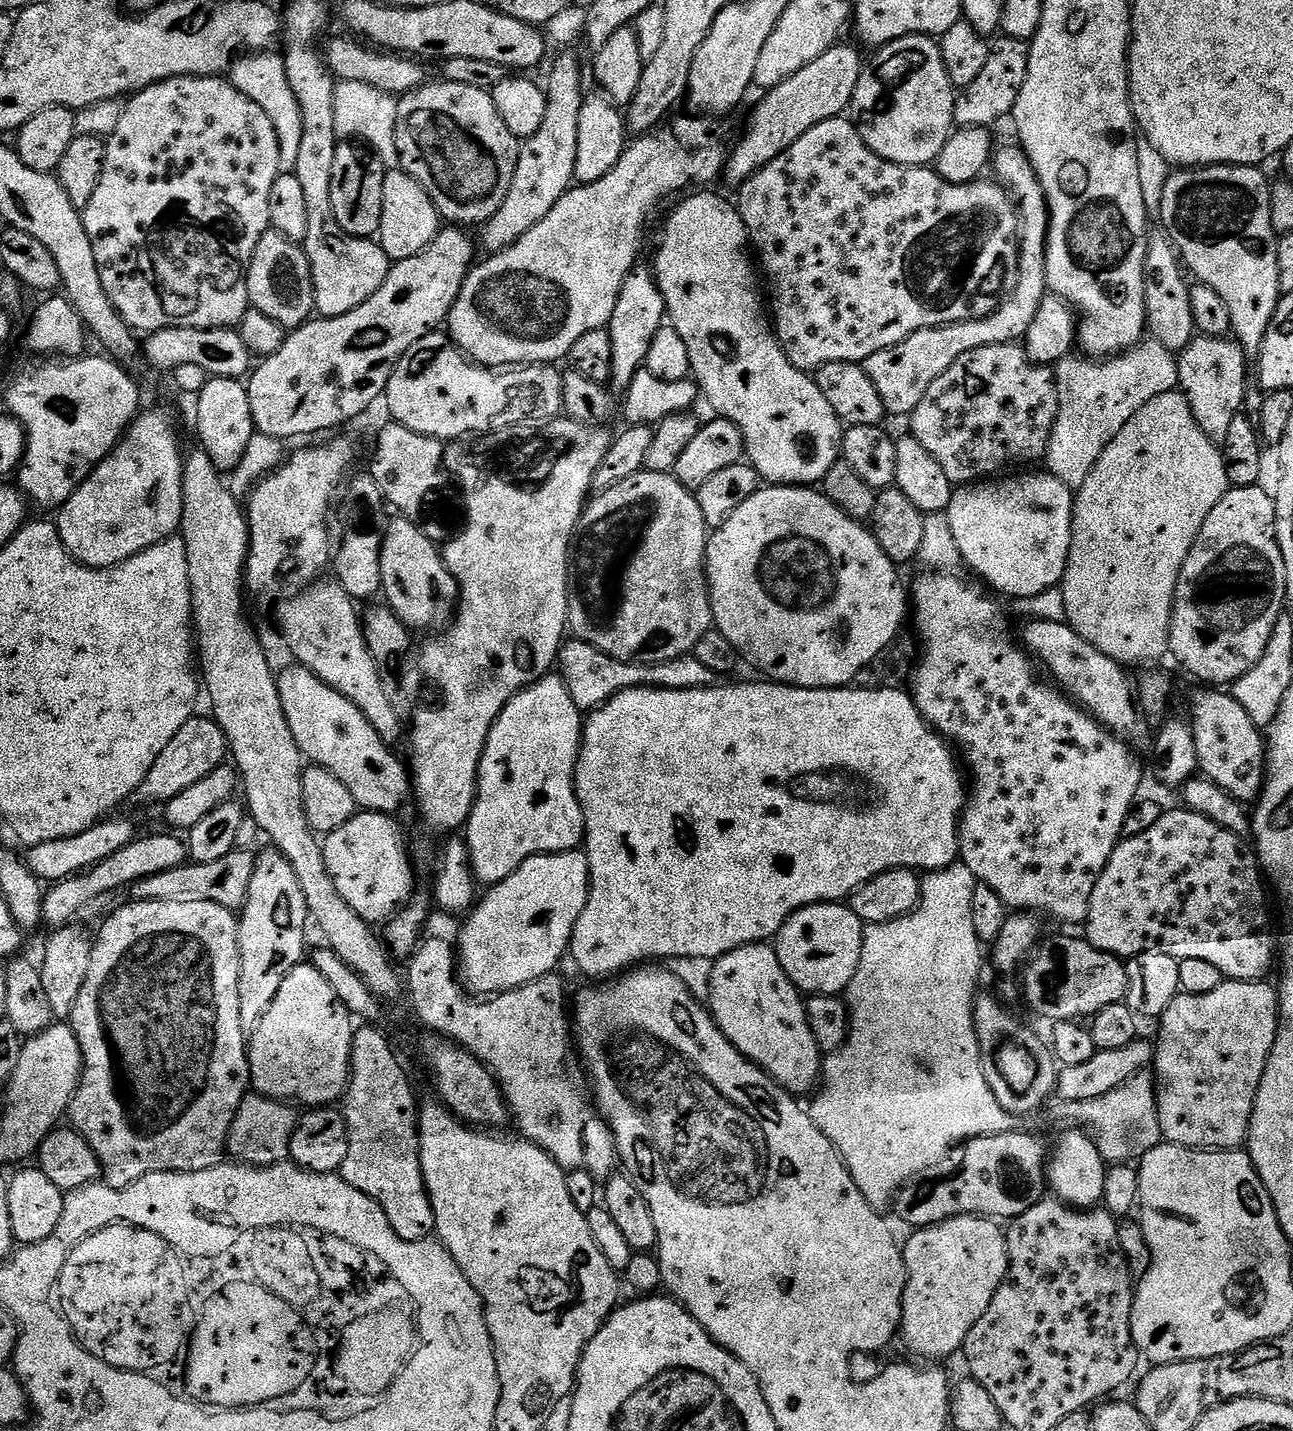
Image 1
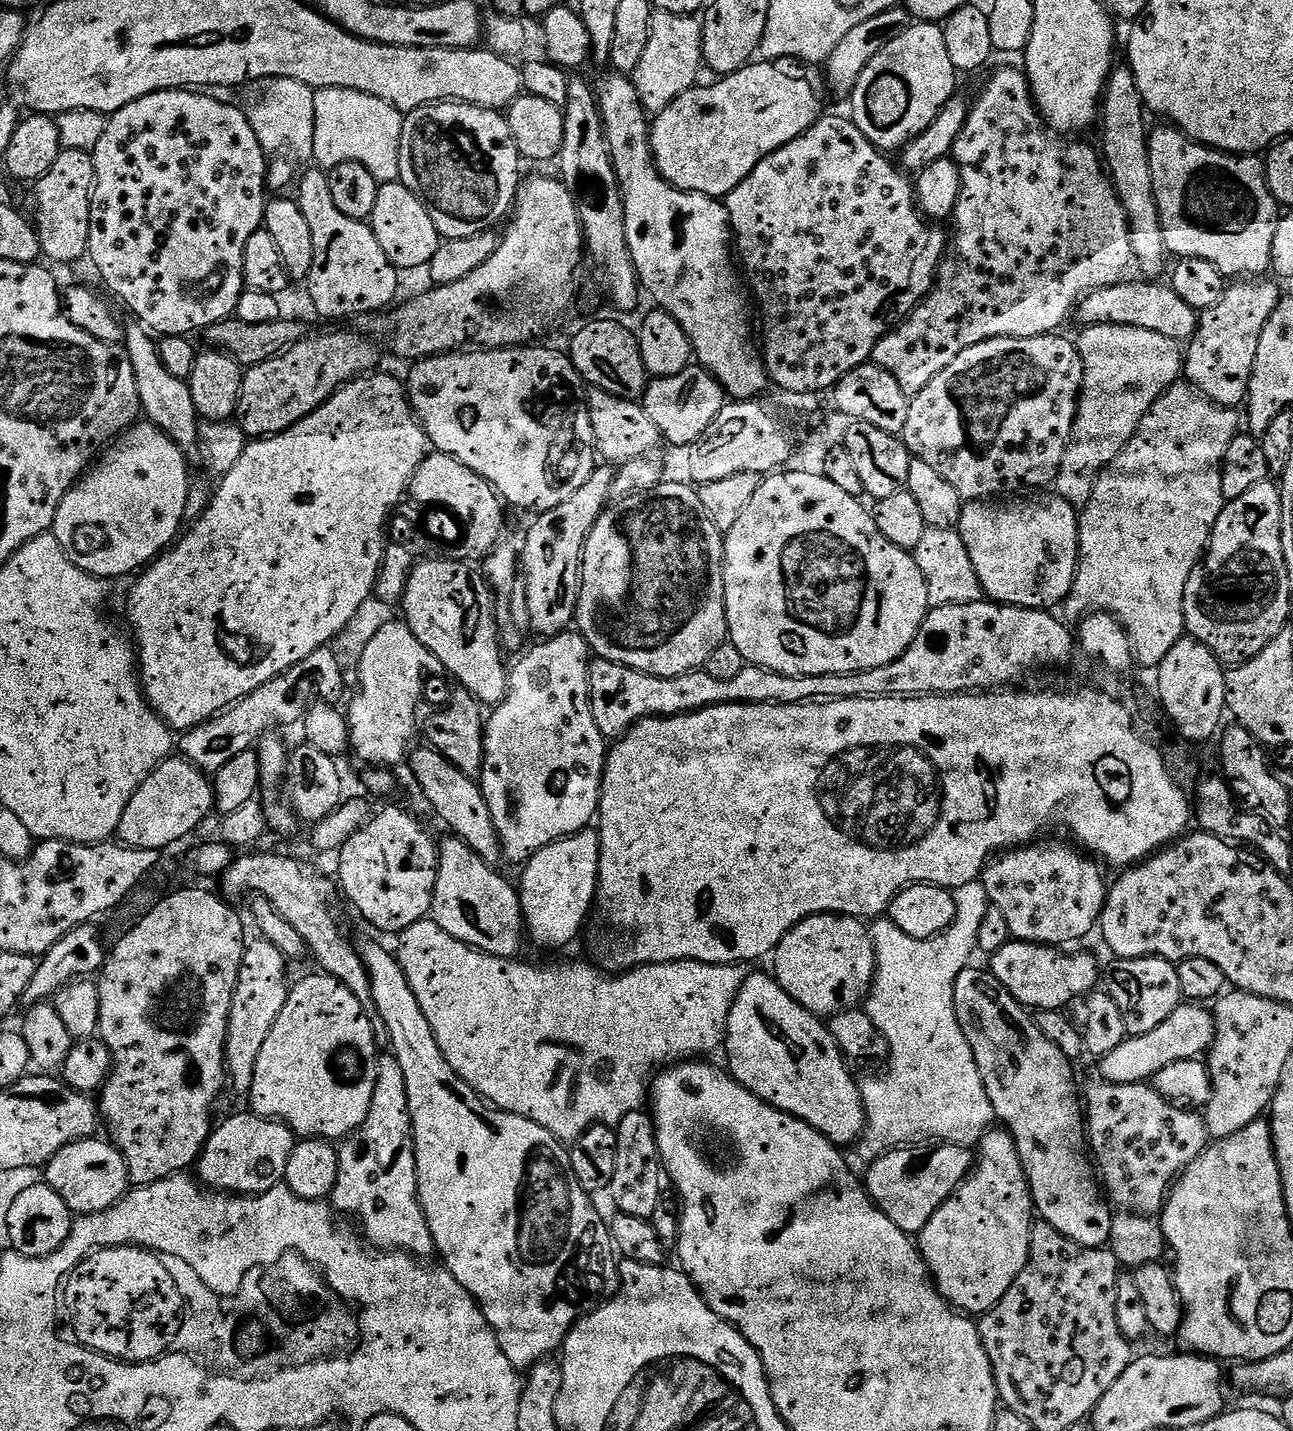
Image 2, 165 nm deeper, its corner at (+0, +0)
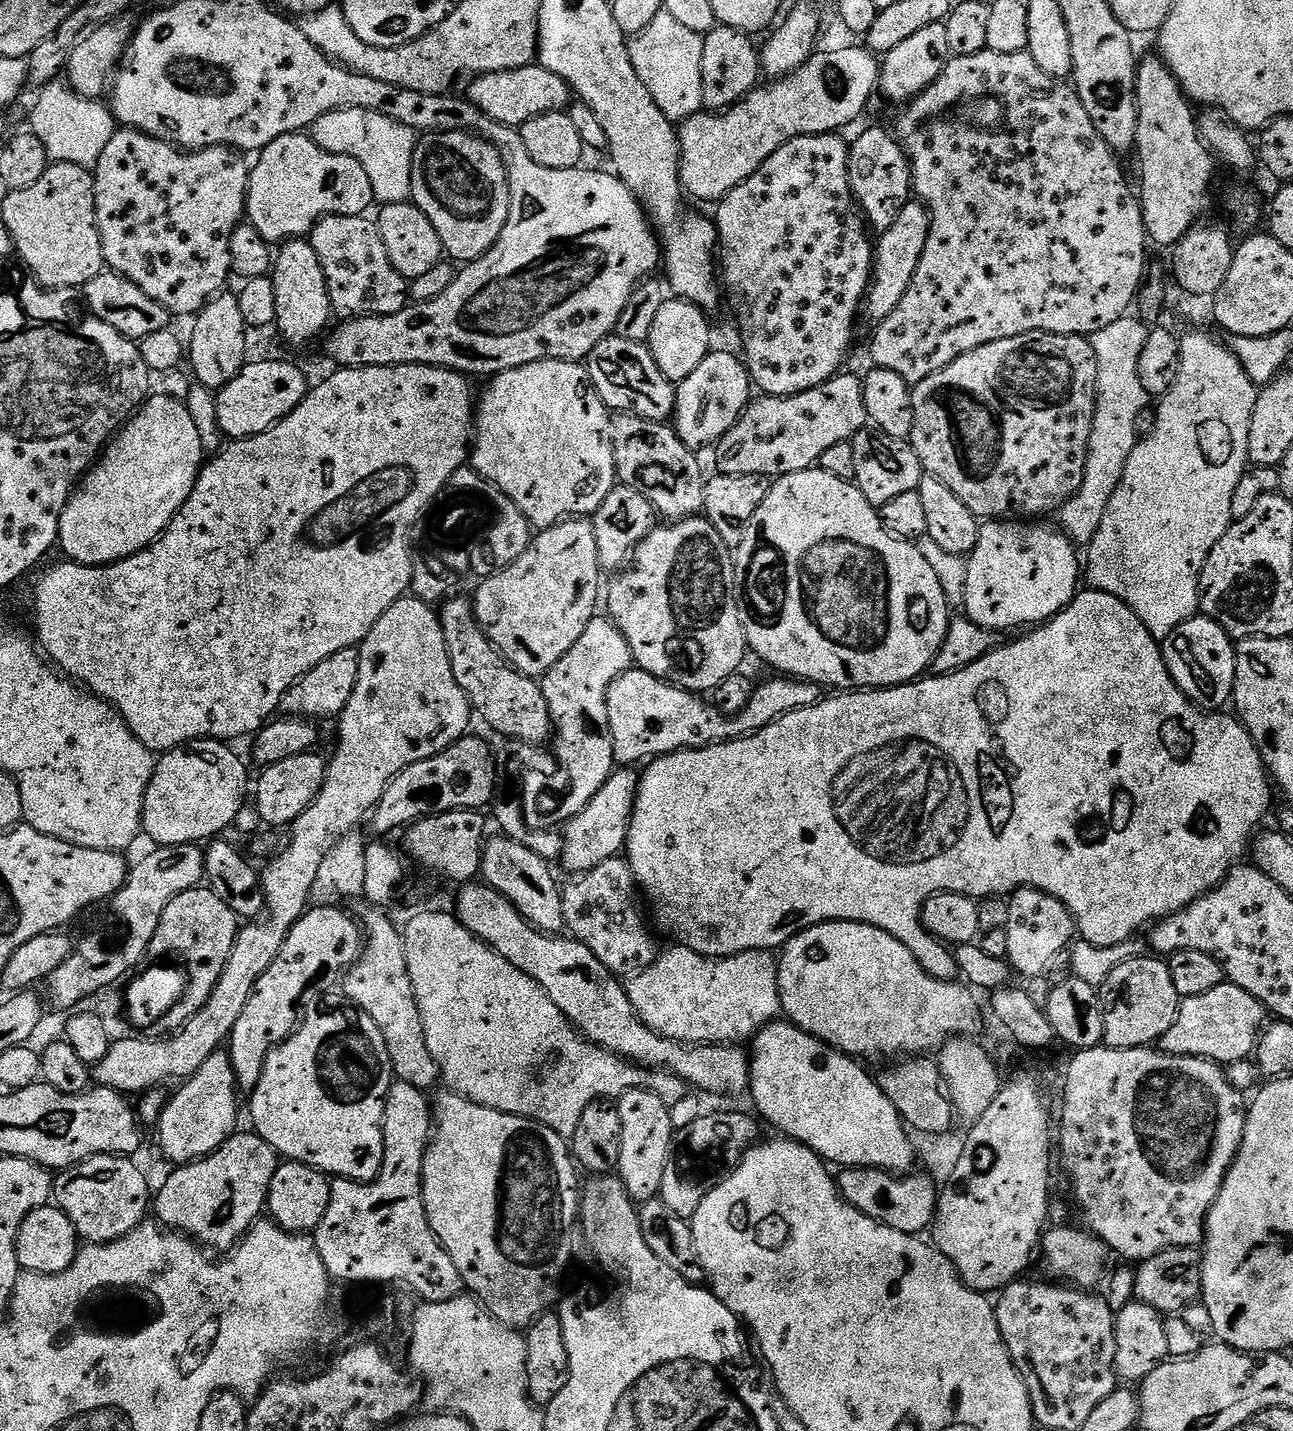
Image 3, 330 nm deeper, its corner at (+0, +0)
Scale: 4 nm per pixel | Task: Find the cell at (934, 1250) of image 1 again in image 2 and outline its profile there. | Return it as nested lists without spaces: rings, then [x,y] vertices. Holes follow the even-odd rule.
[[[1007,1130],[996,1131],[984,1133],[978,1142],[978,1155],[972,1171],[918,1234],[920,1256],[931,1272],[940,1296],[965,1314],[983,1314],[991,1310],[1002,1298],[1002,1294],[1014,1286],[1014,1278],[1022,1274],[1030,1254],[1034,1223],[1030,1186],[1011,1133]]]

